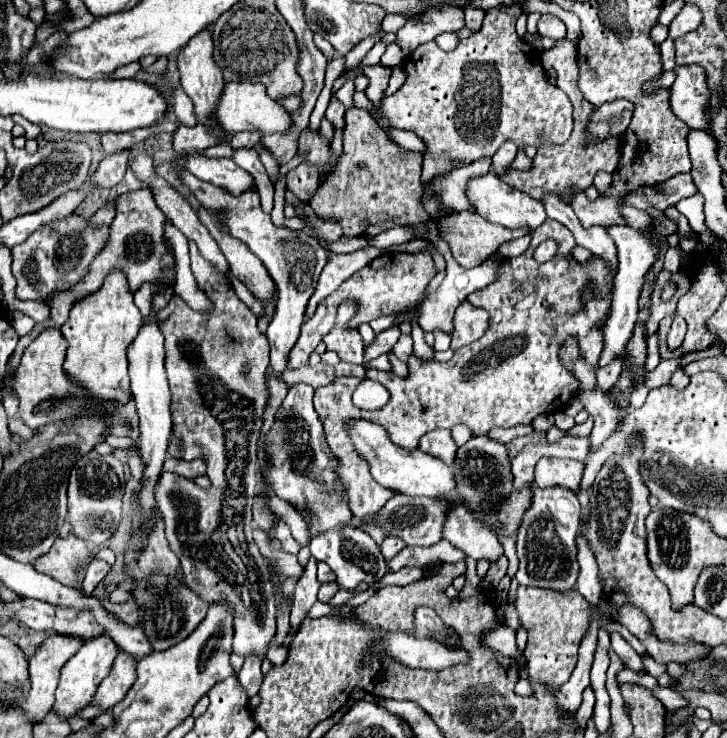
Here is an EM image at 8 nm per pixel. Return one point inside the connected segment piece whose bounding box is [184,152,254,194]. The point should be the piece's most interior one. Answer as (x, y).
(223, 172)

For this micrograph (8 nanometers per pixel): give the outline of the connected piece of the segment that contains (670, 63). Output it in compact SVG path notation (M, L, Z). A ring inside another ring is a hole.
M672 38L664 40L660 44L660 52L662 52L662 66L664 66L664 70L672 70L676 66L676 62L674 62L674 54L676 54L674 40Z

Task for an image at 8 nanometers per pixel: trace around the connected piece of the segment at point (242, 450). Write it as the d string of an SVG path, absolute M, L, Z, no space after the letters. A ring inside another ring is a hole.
M190 240L190 260L192 260L192 272L212 296L212 302L216 304L214 312L210 316L200 316L198 312L192 312L184 304L184 300L178 300L174 296L170 304L156 314L156 322L164 334L164 348L166 348L166 374L170 382L172 392L172 436L168 444L170 456L202 456L208 464L208 478L212 482L210 488L200 488L194 484L194 480L182 478L172 472L162 472L160 484L156 486L156 502L160 518L164 520L166 538L170 544L170 550L180 558L184 582L190 590L194 590L204 602L214 604L220 600L226 600L232 604L234 614L234 640L232 648L236 654L242 654L248 658L250 654L258 654L260 658L266 658L268 644L276 634L276 588L272 584L272 574L268 568L268 562L262 558L258 546L254 544L252 536L252 502L258 486L258 436L264 422L264 410L268 406L268 340L262 336L256 328L256 316L248 310L248 306L234 294L230 282L226 276L208 262L196 248L196 244ZM244 368L250 368L248 376L242 374Z

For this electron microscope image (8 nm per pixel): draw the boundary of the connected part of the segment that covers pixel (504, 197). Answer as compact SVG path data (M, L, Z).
M494 172L470 178L468 184L466 184L466 196L468 196L472 208L476 210L476 214L480 214L484 220L488 220L492 224L500 224L500 226L506 226L506 228L540 226L548 218L546 212L544 212L544 206L540 202L536 202L528 194L508 186Z

